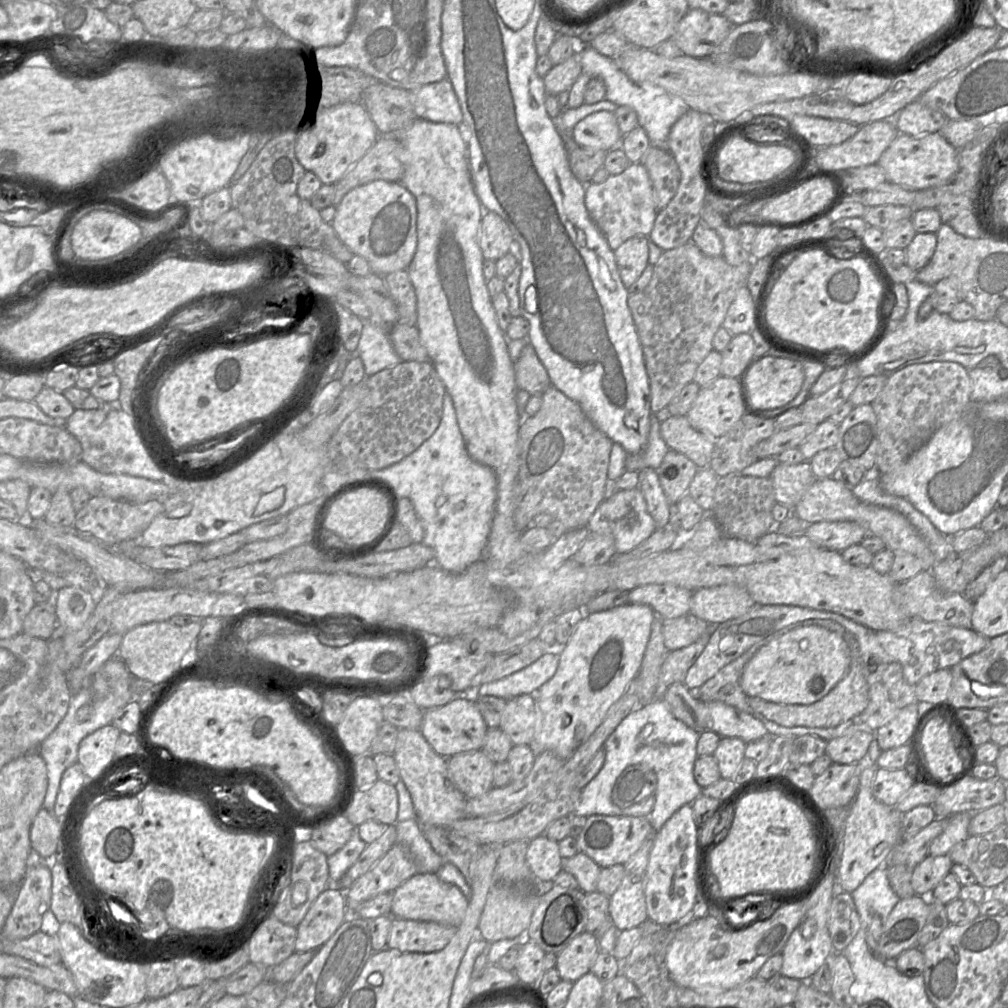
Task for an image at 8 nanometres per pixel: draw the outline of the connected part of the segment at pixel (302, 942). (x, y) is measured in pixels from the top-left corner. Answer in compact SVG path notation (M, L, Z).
M328 887L310 906L297 926L295 952L317 951L346 919L346 897L336 887Z

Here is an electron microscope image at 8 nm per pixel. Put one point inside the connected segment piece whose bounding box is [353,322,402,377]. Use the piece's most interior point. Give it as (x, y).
(375, 349)

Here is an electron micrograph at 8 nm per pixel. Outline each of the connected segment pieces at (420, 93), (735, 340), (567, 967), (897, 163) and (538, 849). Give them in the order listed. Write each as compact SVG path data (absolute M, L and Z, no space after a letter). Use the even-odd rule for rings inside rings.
M447 78L413 91L413 104L418 119L463 125L463 114L458 98Z
M750 333L733 335L730 343L721 352L721 375L736 378L754 356L755 343Z
M582 932L557 955L556 970L563 981L576 982L590 971L600 948L593 933Z
M940 132L921 136L899 133L882 153L877 164L883 169L886 181L919 191L942 184L957 173L958 150Z
M544 835L532 839L528 842L526 862L541 885L551 884L562 871L558 842Z

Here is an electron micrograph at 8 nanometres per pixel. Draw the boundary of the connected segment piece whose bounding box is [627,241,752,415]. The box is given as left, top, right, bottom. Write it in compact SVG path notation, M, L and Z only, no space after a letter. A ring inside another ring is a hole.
M689 241L677 248L663 251L653 266L649 284L641 292L629 295L627 304L643 351L649 379L650 408L653 415L667 408L670 401L693 381L698 366L713 350L713 337L722 326L737 291L742 286L746 286L751 269L751 262L731 265L723 256L711 257L703 254L693 242Z

